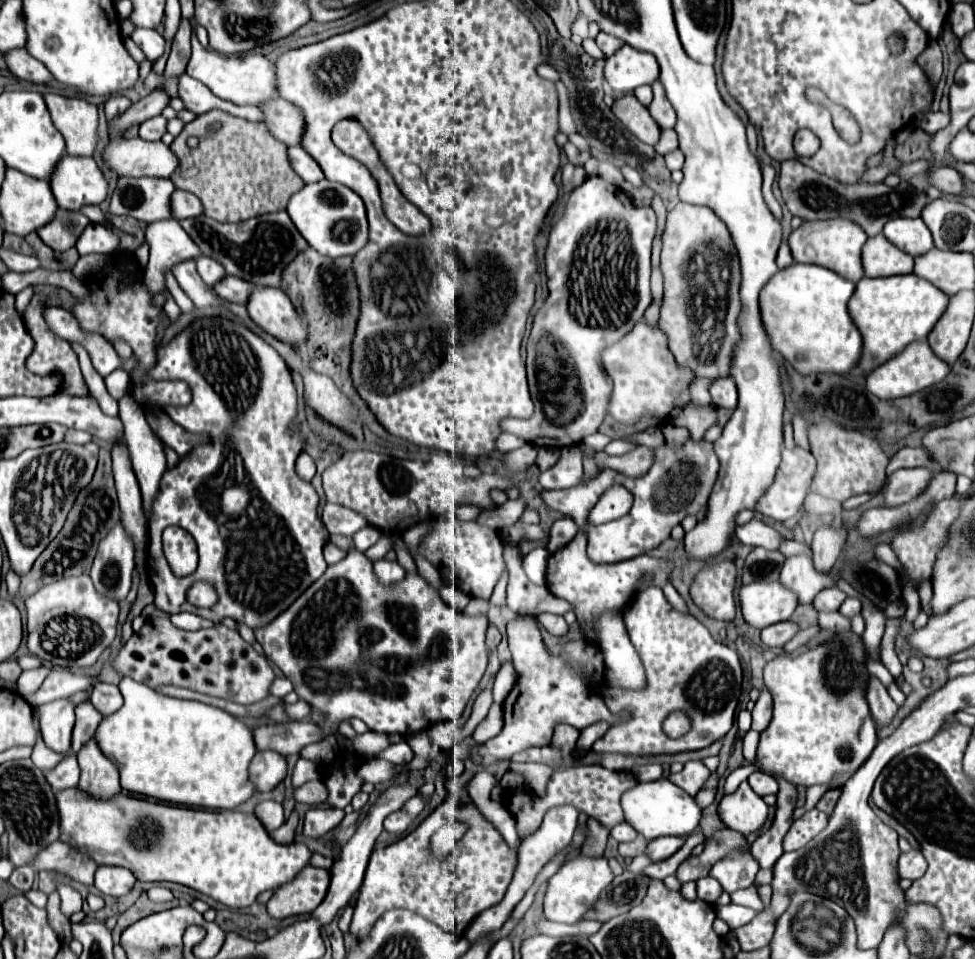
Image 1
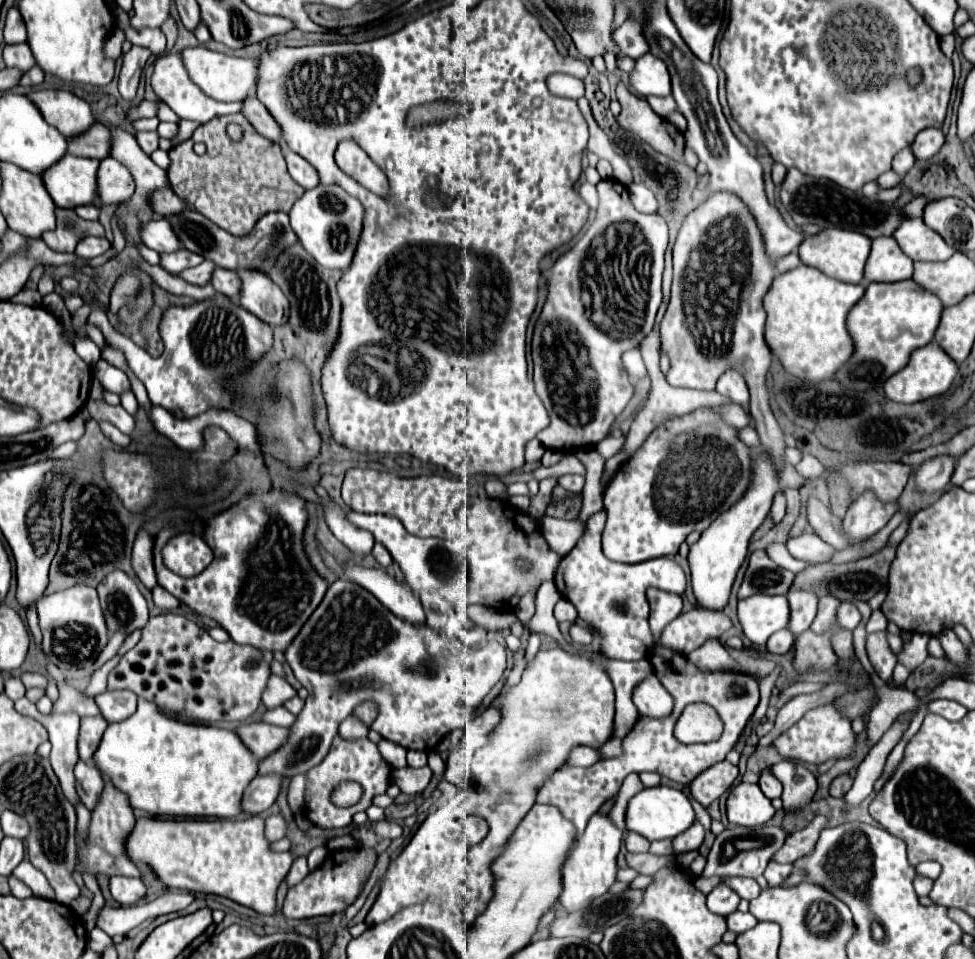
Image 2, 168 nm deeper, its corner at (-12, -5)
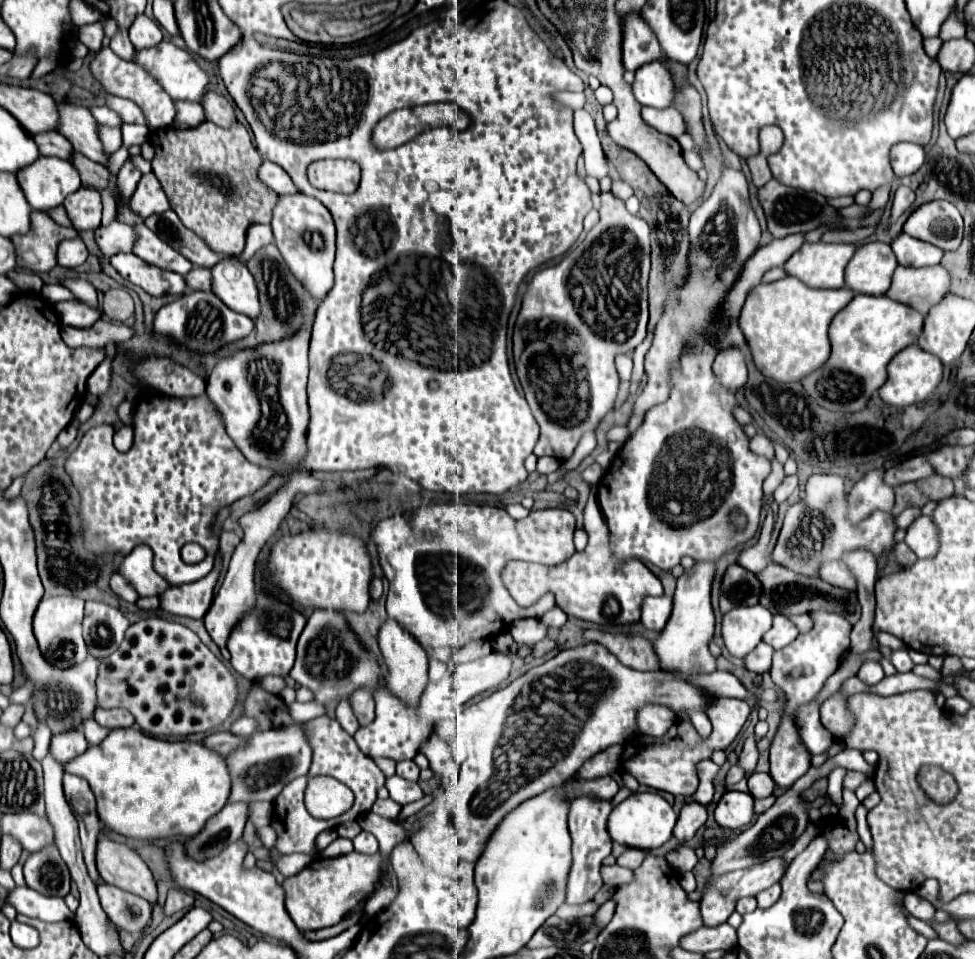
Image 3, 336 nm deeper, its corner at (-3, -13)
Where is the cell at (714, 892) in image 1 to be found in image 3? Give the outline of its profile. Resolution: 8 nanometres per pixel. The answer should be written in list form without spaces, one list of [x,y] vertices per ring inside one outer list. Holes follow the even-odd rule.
[[[772,858],[772,860],[766,860],[764,864],[754,864],[752,868],[746,868],[746,874],[730,872],[730,874],[724,874],[724,876],[710,876],[708,882],[706,882],[704,896],[700,900],[700,912],[702,912],[704,924],[706,926],[724,924],[728,920],[728,916],[734,912],[734,906],[742,896],[756,896],[758,892],[762,892],[762,890],[770,888],[772,884],[780,882],[780,878],[784,876],[784,870],[786,870],[784,858]]]

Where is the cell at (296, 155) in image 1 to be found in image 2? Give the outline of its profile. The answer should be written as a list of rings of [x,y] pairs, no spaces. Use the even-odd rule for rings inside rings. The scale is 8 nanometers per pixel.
[[[285,150],[285,160],[287,160],[287,170],[289,170],[291,178],[299,186],[303,186],[305,190],[309,190],[309,188],[313,188],[313,186],[319,184],[317,182],[317,172],[313,172],[313,166],[307,160],[303,160],[301,156],[297,156],[291,150]]]

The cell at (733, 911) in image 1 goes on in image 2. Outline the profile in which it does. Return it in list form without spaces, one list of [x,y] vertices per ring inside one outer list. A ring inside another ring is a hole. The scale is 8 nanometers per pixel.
[[[733,912],[733,914],[729,914],[727,916],[727,928],[731,930],[731,932],[735,932],[735,934],[741,934],[741,932],[745,932],[745,930],[749,930],[749,928],[753,928],[757,924],[757,920],[747,912],[747,914],[743,914],[743,912]]]

